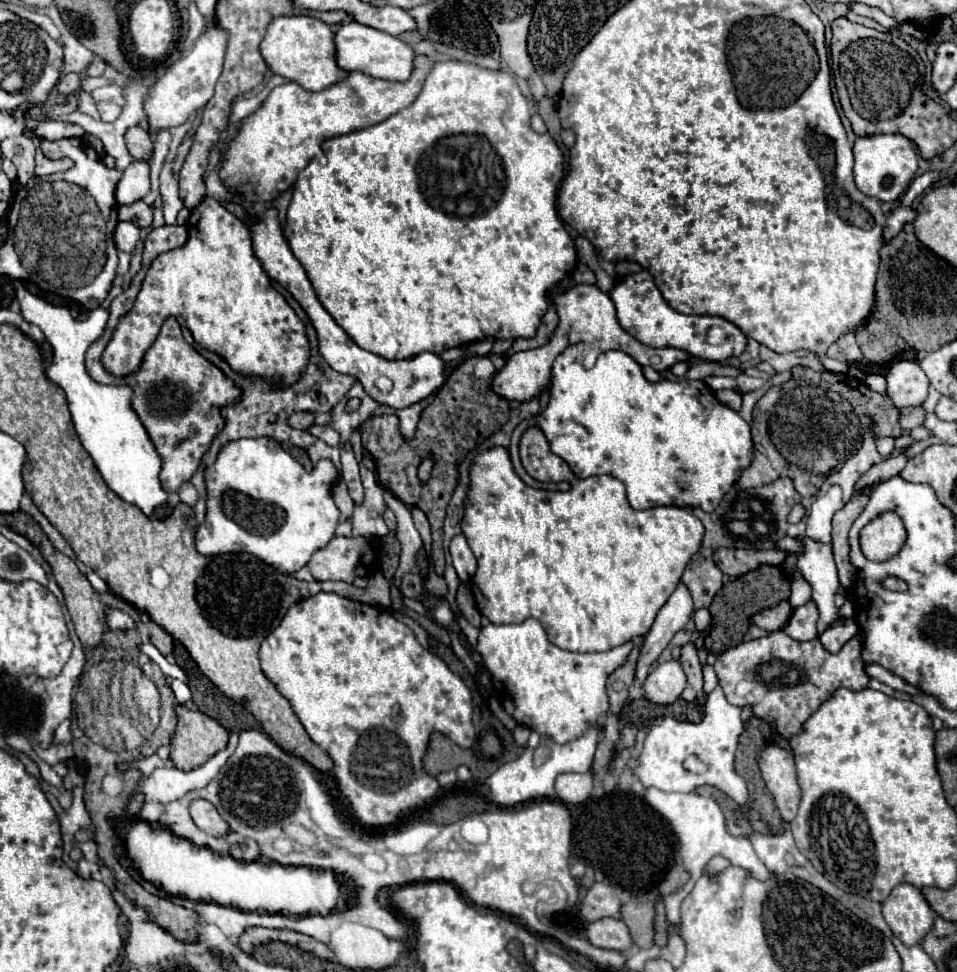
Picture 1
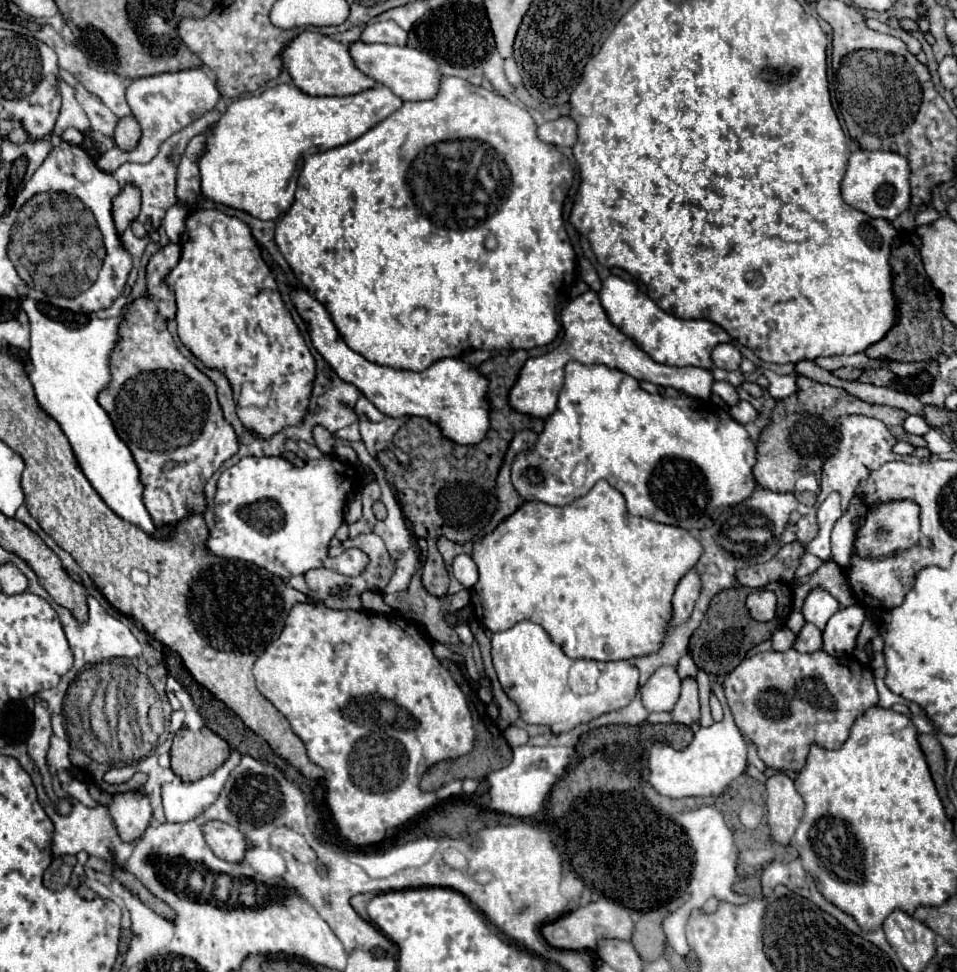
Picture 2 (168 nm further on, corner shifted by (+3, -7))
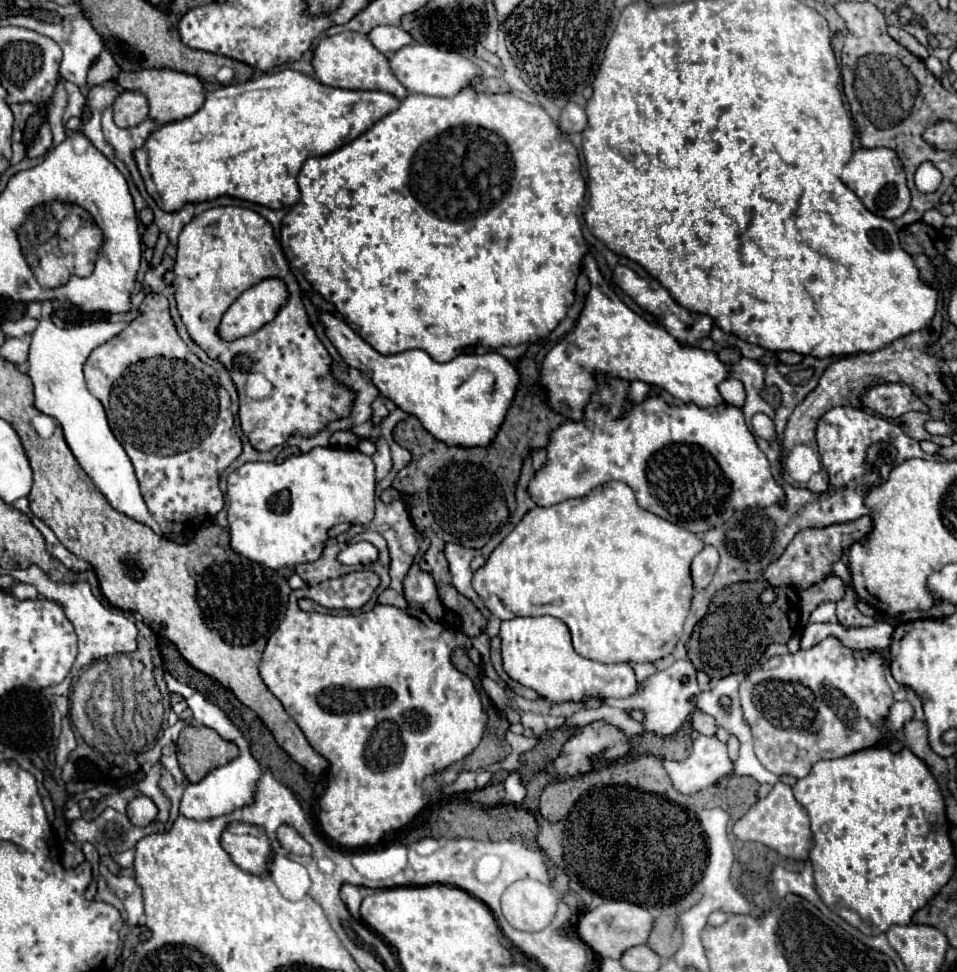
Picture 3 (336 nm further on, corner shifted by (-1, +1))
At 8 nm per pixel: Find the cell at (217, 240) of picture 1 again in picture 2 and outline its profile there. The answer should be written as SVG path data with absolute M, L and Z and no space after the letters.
M199 209L187 217L187 231L182 235L180 245L179 263L165 277L165 283L177 301L179 339L183 339L183 345L207 367L219 369L231 385L243 385L247 381L271 383L271 399L263 411L239 411L239 417L247 429L253 429L263 437L271 437L283 427L297 425L309 405L311 385L315 379L315 361L295 321L291 319L291 313L283 305L277 283L261 257L251 229L237 217L223 215L217 209Z

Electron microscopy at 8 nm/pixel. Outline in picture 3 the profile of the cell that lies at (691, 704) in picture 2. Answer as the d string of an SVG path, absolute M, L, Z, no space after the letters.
M693 711L691 723L693 723L693 729L695 729L697 733L701 733L701 735L709 735L709 737L711 737L711 735L715 735L715 731L717 731L715 719L713 719L711 715L701 713L701 711Z

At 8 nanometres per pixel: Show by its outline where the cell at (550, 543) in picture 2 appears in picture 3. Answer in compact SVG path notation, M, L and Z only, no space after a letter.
M611 481L605 485L595 487L589 495L585 497L577 497L577 499L567 499L559 505L553 507L535 507L531 509L521 521L519 525L499 543L499 547L489 555L487 563L475 571L473 575L473 589L481 595L481 599L485 601L487 609L497 615L499 619L515 619L515 617L537 617L537 615L551 615L557 617L561 621L567 623L571 635L573 635L573 647L575 651L585 657L585 659L593 659L599 663L651 663L657 659L663 659L667 655L673 653L681 633L683 633L683 623L691 605L691 597L693 597L693 579L691 579L691 561L693 557L703 549L703 541L699 539L699 535L689 533L687 529L669 523L645 509L639 509L633 489L627 483L621 481Z

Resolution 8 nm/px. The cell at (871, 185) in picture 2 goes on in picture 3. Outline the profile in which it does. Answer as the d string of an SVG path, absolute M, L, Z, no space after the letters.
M859 149L853 159L845 165L841 173L841 181L861 199L861 203L875 215L885 219L897 219L909 209L909 189L903 173L903 165L893 149Z

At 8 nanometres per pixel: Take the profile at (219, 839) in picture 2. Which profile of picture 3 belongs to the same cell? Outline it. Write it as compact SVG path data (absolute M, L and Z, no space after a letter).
M231 822L221 837L221 843L223 843L223 849L235 861L235 865L245 873L265 875L269 871L273 849L261 827Z

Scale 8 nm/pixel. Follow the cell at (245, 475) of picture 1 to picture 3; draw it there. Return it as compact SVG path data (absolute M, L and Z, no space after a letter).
M315 447L309 453L303 455L295 455L285 459L281 465L277 463L245 463L243 467L235 469L229 475L227 481L227 499L229 499L229 523L231 523L231 547L235 549L235 553L239 553L245 559L251 559L255 563L261 563L265 567L271 569L281 569L281 567L293 567L299 563L307 563L307 561L317 561L321 557L321 551L325 547L327 541L327 531L337 525L337 523L351 523L351 525L367 525L373 515L375 515L375 465L371 461L369 455L363 455L359 449L339 449L339 447Z

